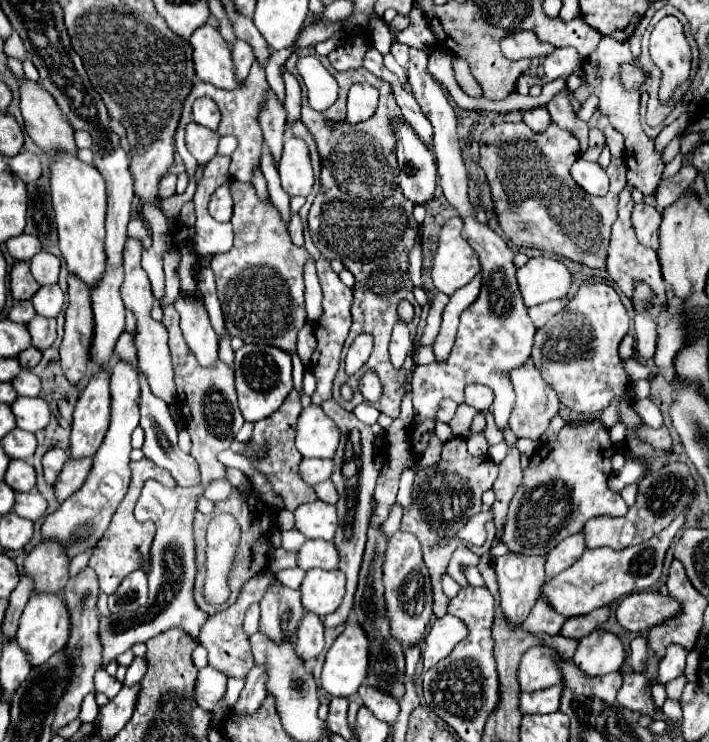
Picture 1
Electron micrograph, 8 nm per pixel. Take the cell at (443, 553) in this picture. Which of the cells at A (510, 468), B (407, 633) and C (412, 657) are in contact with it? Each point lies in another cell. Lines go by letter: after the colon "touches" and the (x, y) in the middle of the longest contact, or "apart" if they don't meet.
A: touches (497, 475)
B: touches (419, 543)
C: apart

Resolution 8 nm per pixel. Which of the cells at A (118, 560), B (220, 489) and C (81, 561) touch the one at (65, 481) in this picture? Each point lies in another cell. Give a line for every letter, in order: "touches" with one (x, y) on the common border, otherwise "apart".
A: apart
B: apart
C: apart

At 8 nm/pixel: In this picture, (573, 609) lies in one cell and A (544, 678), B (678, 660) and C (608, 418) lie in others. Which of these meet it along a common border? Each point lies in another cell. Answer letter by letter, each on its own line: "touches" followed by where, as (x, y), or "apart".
A: apart
B: apart
C: apart

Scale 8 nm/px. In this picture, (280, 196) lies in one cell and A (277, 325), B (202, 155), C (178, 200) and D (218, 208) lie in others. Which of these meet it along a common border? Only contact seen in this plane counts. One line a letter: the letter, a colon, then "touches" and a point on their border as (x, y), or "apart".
A: touches (277, 210)
B: apart
C: touches (260, 153)
D: apart

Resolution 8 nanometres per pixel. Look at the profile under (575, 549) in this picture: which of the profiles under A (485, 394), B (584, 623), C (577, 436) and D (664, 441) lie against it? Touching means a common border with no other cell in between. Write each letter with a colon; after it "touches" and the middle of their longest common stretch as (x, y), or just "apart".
A: apart
B: apart
C: touches (561, 542)
D: apart

